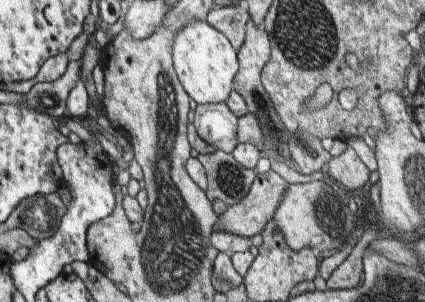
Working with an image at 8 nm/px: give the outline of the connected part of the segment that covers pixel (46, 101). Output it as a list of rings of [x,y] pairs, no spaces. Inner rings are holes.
[[[81,60],[69,61],[65,74],[48,83],[37,83],[25,95],[27,103],[33,110],[51,116],[67,115],[67,99],[71,90],[80,79]]]

